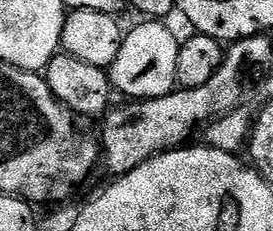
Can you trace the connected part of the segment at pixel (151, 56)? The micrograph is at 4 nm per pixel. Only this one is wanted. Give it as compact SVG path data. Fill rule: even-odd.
M143 20L140 26L128 29L123 36L121 52L117 52L117 60L109 67L112 87L119 90L127 100L144 98L160 98L172 93L177 83L177 52L180 39L175 38L173 31L159 20Z

